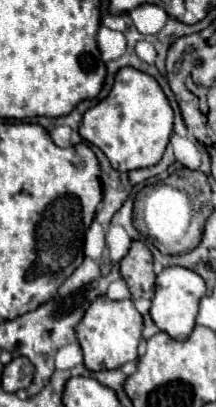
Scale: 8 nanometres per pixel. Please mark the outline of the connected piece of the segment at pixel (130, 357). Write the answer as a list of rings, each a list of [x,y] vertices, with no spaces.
[[[108,296],[96,298],[86,310],[80,326],[76,326],[78,342],[84,350],[84,366],[88,370],[114,370],[126,362],[136,362],[138,346],[142,340],[142,316],[132,300],[110,300]]]

